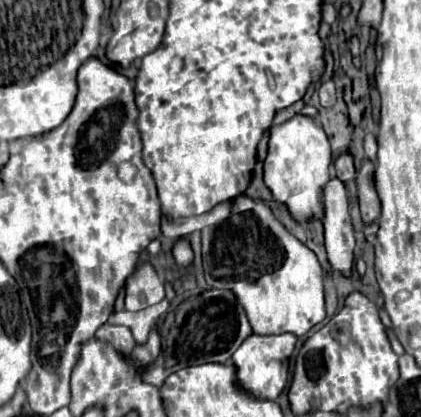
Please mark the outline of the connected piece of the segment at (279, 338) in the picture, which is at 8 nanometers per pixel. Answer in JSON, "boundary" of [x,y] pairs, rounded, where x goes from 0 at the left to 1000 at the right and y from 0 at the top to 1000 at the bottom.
{"boundary":[[[599,799],[575,818],[565,842],[551,851],[561,875],[561,904],[575,933],[618,957],[656,957],[684,914],[684,861],[703,827],[703,803],[665,799],[665,803],[608,803]]]}

